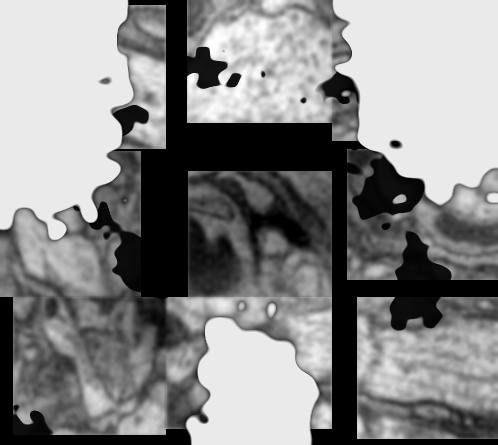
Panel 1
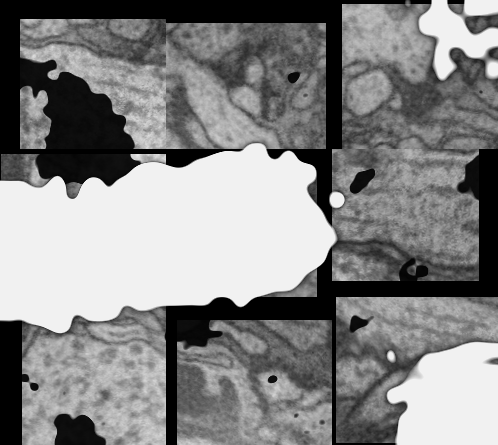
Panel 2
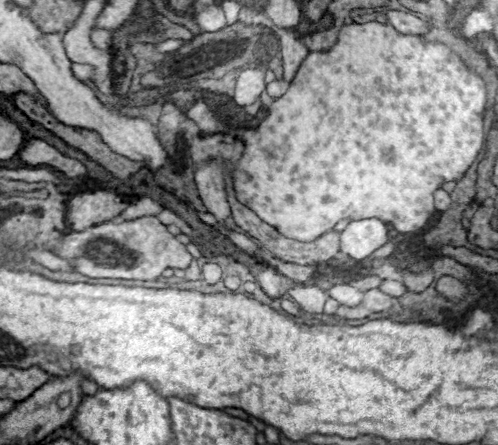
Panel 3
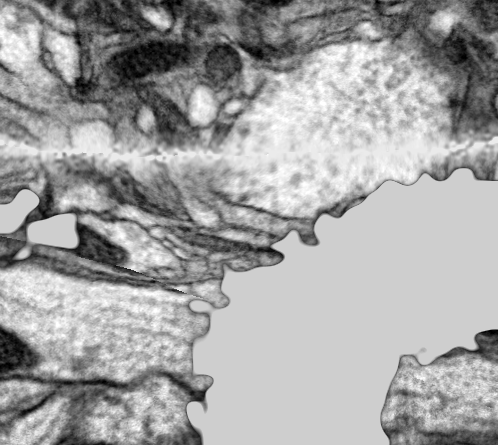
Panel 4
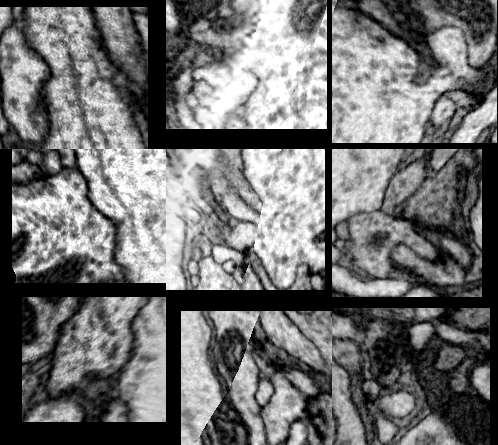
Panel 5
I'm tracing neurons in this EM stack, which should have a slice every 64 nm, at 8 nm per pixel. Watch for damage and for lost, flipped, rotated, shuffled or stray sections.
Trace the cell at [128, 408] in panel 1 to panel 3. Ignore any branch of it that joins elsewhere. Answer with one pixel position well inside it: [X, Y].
[275, 89]

